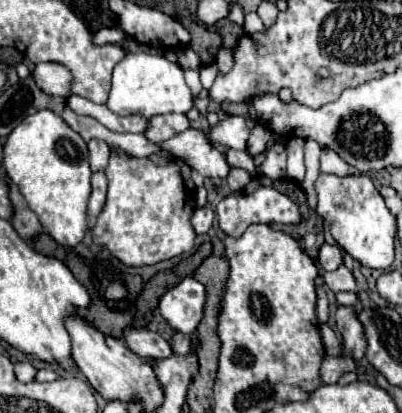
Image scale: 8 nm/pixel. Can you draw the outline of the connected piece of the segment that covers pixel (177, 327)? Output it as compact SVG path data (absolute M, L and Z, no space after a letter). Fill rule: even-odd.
M186 277L174 289L166 291L158 303L158 311L174 331L190 337L202 321L204 301L206 287L194 277Z

